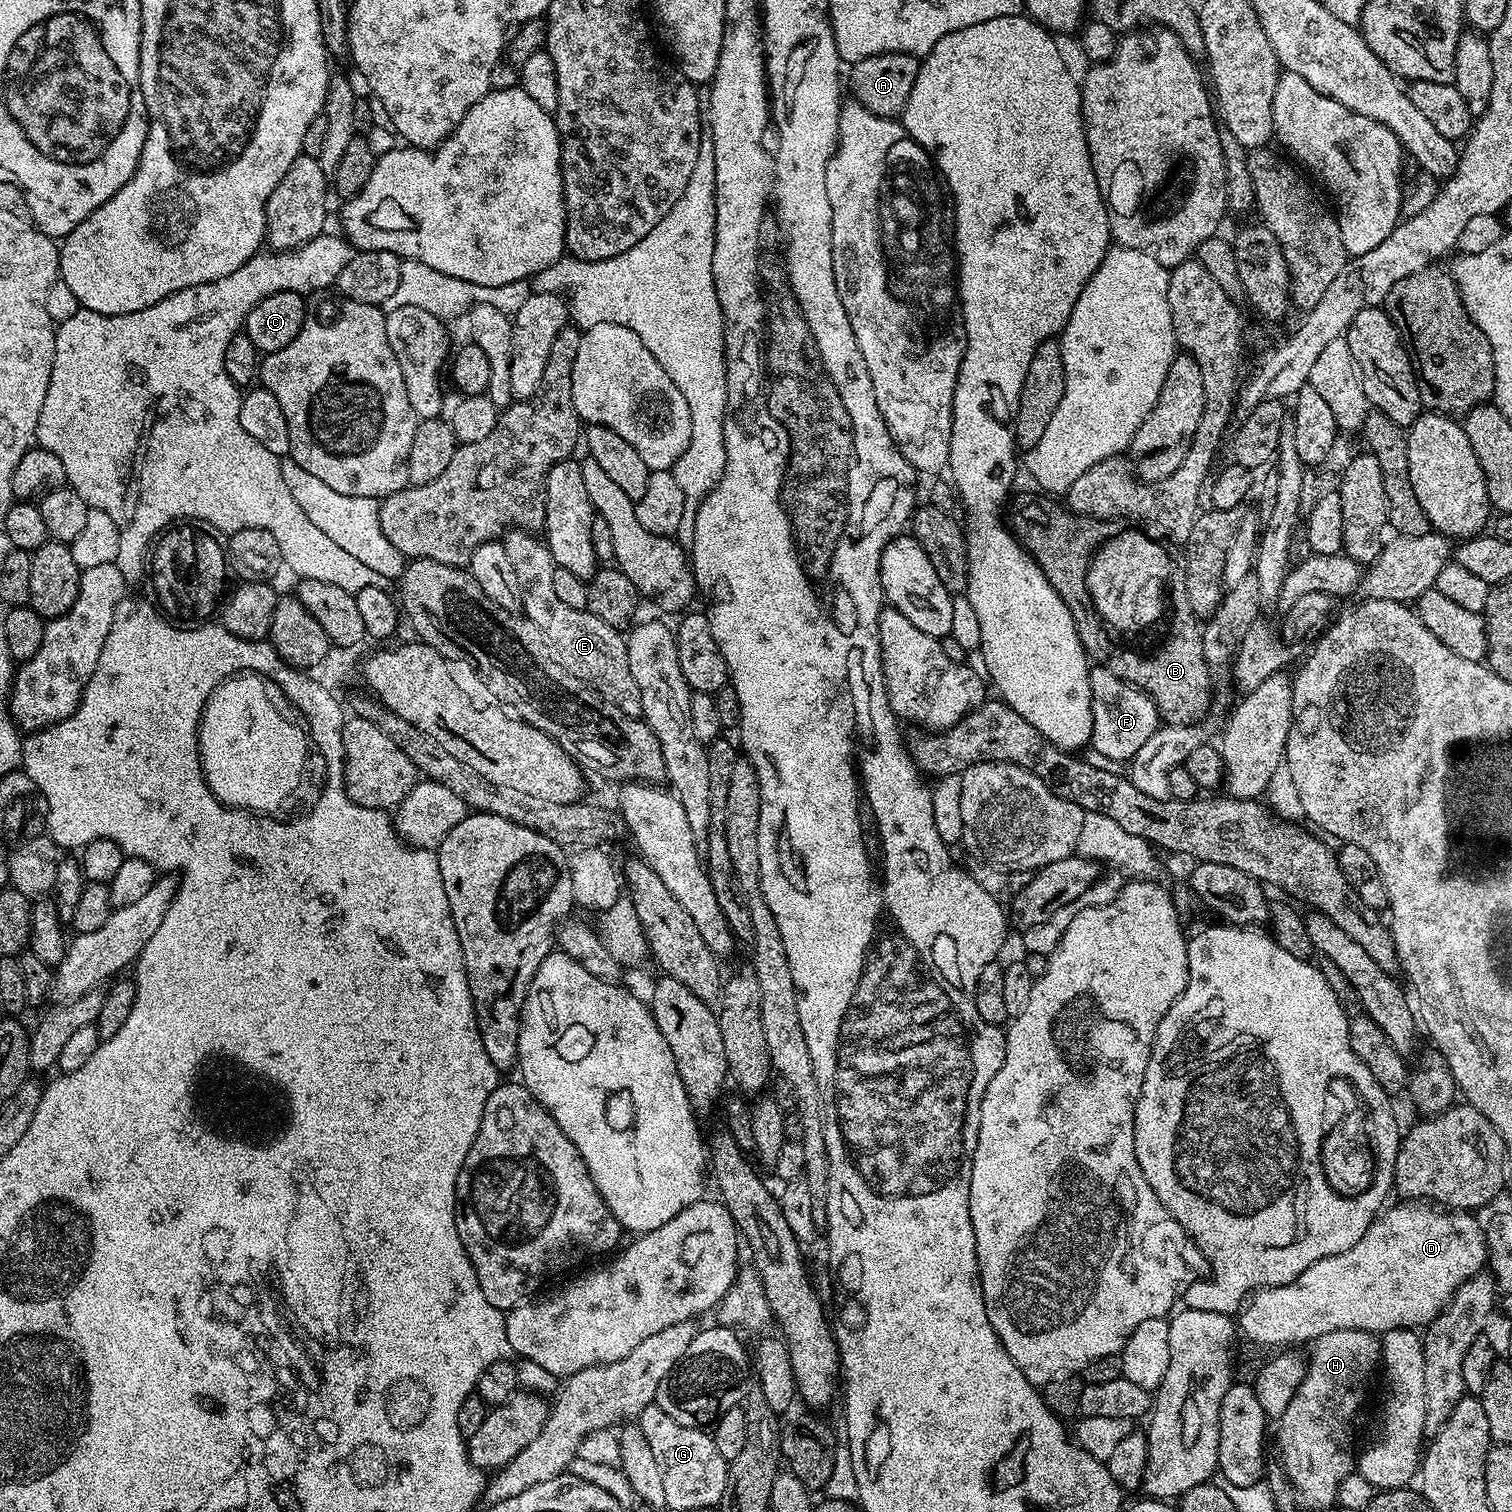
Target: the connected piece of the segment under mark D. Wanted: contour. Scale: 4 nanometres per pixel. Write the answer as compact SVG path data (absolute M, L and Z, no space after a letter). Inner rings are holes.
M1416 1198L1400 1203L1404 1204L1396 1204L1392 1209L1389 1207L1377 1216L1366 1234L1362 1234L1350 1250L1306 1266L1306 1270L1302 1270L1302 1274L1289 1284L1259 1289L1238 1312L1238 1328L1243 1339L1245 1336L1256 1344L1300 1346L1296 1344L1303 1340L1317 1340L1322 1334L1330 1334L1334 1330L1357 1328L1363 1332L1383 1334L1395 1328L1416 1330L1431 1324L1469 1278L1481 1275L1489 1259L1485 1225L1476 1221L1472 1217L1475 1215L1468 1210L1445 1210L1435 1203L1421 1202Z

